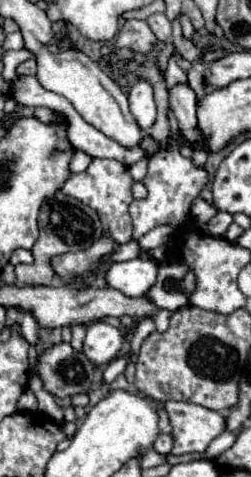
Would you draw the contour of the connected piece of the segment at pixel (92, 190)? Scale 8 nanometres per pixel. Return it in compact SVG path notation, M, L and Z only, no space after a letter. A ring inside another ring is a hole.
M94 159L86 171L70 175L70 179L62 187L62 193L96 209L108 235L116 243L126 243L132 239L132 221L128 215L128 205L134 201L132 183L134 181L130 177L130 169L126 165L122 165L120 161L116 161L116 159Z

